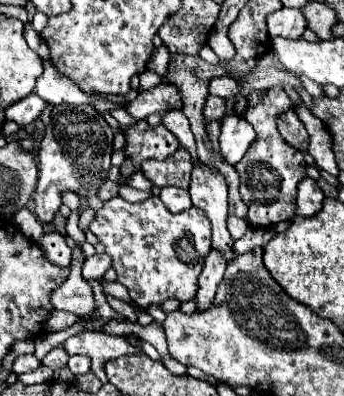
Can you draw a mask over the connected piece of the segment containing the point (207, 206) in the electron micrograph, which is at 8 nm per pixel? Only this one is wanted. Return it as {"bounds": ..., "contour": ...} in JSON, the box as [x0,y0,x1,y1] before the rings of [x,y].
{"bounds":[188,163,236,263],"contour":[[[200,163],[192,171],[188,191],[192,195],[194,207],[202,209],[212,223],[212,249],[216,249],[226,259],[226,263],[232,263],[236,259],[236,253],[232,249],[234,239],[226,229],[228,185],[224,177]]]}

